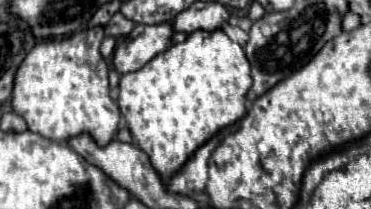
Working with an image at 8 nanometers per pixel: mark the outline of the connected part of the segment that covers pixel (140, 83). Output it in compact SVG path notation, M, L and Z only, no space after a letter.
M196 30L188 34L184 42L172 44L168 50L156 54L138 72L128 72L120 78L118 108L132 132L134 142L150 156L150 162L158 170L158 174L162 178L170 178L188 162L188 158L192 158L192 154L202 144L206 144L214 134L246 114L244 96L250 86L250 64L244 56L242 46L232 42L222 30Z

